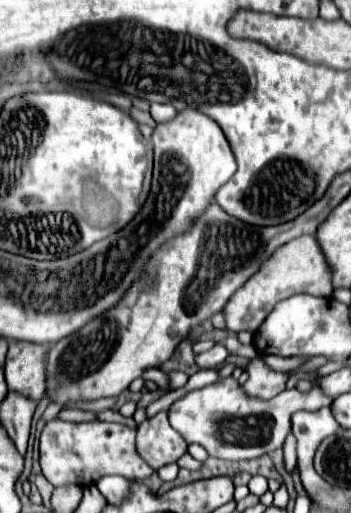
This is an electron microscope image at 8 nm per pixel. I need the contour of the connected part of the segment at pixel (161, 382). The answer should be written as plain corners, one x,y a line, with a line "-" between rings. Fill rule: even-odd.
148,368
148,370
144,370
142,378
150,378
150,380
154,380
162,390
168,386
168,378
166,378
166,374
164,374
160,368

